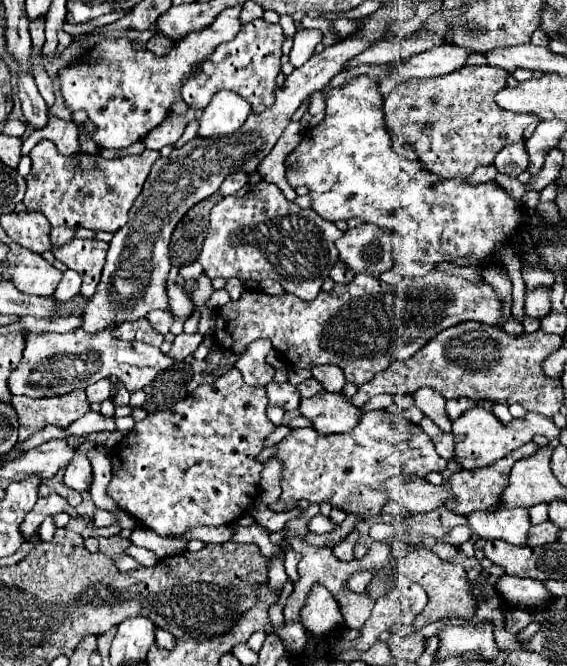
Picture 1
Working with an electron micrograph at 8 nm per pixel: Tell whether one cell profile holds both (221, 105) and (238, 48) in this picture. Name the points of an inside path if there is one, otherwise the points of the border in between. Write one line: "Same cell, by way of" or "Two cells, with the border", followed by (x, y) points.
Two cells, with the border (203, 109), (212, 101), (216, 92), (226, 89), (233, 90), (241, 94), (241, 97), (247, 98), (252, 103), (252, 111)

